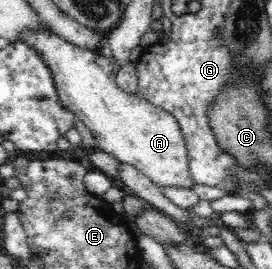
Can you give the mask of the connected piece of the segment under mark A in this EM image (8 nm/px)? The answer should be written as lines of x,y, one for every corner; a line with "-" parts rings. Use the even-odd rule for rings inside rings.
25,31
21,42
41,53
45,64
53,74
57,95
61,104
67,106
91,131
96,149
117,158
120,163
133,165
158,187
191,189
195,180
189,172
189,157
180,125
164,109
141,100
136,93
124,93
118,89
115,79
110,78
95,59
99,53
77,47
65,41
53,31

